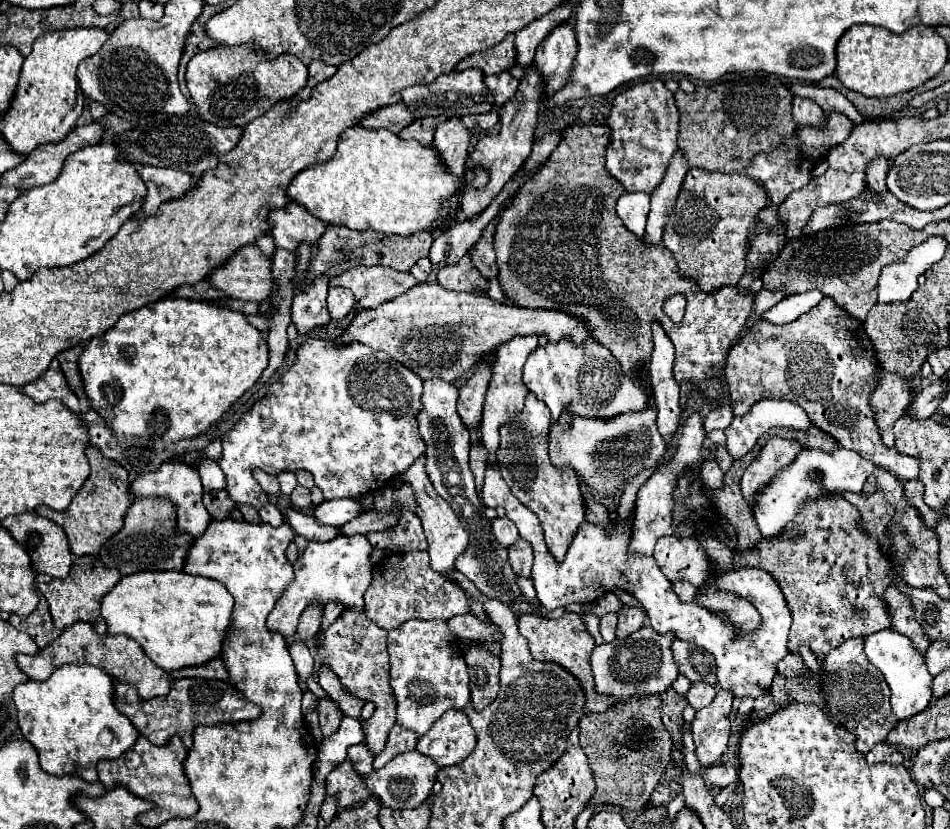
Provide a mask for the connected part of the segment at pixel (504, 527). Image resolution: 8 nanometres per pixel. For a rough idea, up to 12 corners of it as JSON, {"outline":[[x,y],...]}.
{"outline":[[506,517],[492,521],[494,537],[510,547],[518,539],[518,529]]}

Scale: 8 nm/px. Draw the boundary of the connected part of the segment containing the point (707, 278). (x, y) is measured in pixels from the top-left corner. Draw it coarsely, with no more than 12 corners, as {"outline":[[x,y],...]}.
{"outline":[[690,169],[662,243],[702,291],[736,285],[768,197]]}

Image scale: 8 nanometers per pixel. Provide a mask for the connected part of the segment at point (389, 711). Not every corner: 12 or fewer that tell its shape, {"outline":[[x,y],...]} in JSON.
{"outline":[[344,611],[318,649],[354,697],[376,705],[362,721],[380,755],[396,723],[386,631]]}

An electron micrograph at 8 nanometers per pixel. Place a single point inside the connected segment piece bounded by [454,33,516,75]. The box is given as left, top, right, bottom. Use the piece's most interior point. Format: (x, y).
(500, 57)

